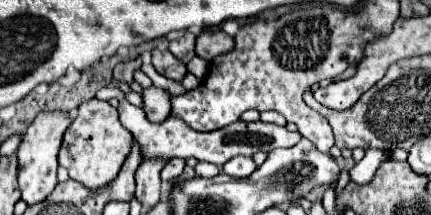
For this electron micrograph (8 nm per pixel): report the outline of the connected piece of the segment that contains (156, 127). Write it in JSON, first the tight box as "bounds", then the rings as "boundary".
{"bounds":[118,100,302,166],"boundary":[[[120,100],[118,112],[120,112],[120,122],[132,132],[134,140],[140,144],[142,160],[152,160],[152,158],[170,160],[174,156],[180,156],[186,160],[196,158],[196,160],[204,160],[204,162],[222,166],[224,162],[228,162],[234,156],[252,156],[258,150],[270,152],[274,148],[292,148],[296,142],[302,140],[300,132],[290,132],[284,126],[268,124],[262,120],[258,120],[258,122],[238,120],[238,122],[234,122],[226,128],[214,130],[214,132],[196,132],[178,118],[166,118],[164,122],[148,122],[144,110],[138,106],[132,106],[128,100]]]}

